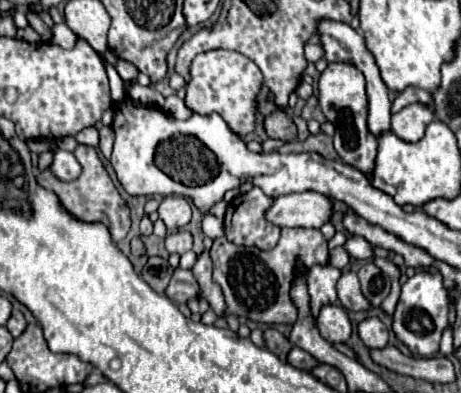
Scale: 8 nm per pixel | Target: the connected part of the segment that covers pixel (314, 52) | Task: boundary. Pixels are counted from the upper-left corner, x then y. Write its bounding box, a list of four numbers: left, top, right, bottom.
[304,43,324,63]

